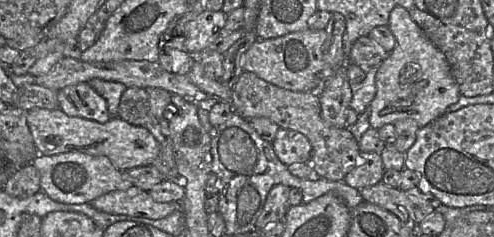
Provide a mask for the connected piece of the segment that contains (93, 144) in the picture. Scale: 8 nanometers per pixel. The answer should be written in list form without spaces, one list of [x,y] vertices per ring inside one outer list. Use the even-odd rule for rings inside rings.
[[[32,108],[27,111],[27,125],[39,155],[53,156],[67,152],[82,152],[93,156],[106,156],[121,171],[152,165],[160,153],[160,144],[144,127],[129,124],[119,117],[106,123],[71,117],[60,108]]]

